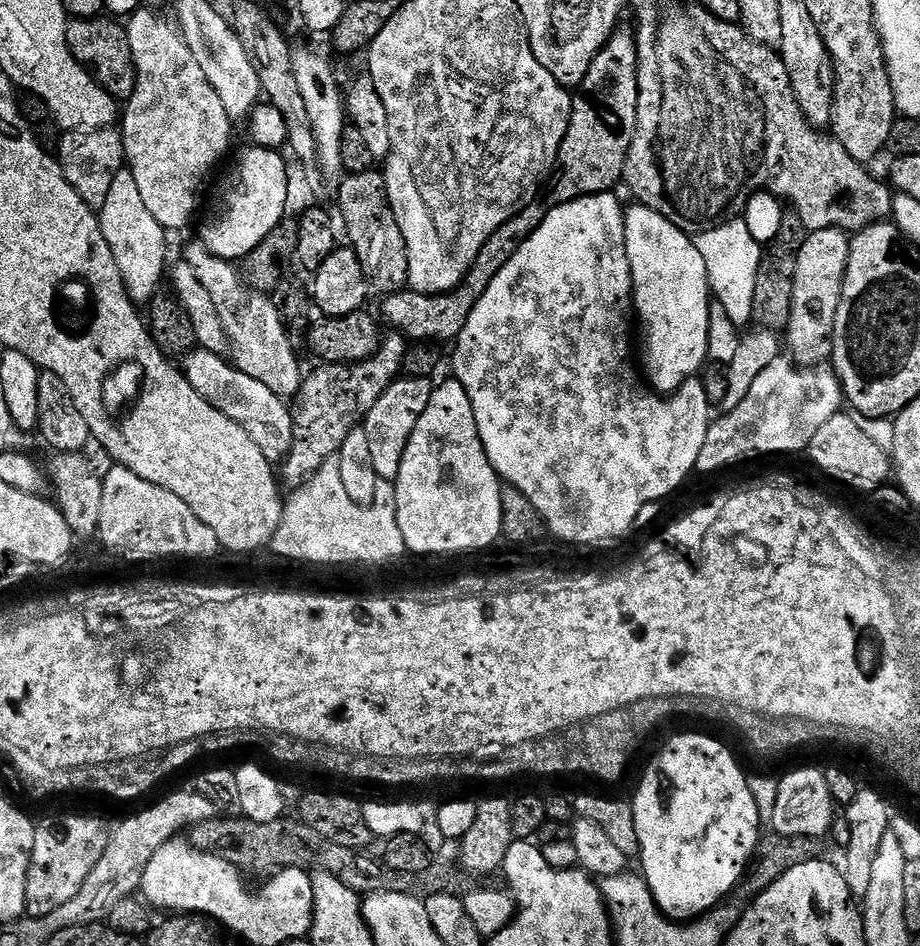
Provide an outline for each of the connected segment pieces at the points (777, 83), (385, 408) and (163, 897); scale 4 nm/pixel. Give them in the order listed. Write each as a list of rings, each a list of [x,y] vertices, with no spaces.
[[[711,16],[708,56],[692,56],[688,66],[676,66],[684,64],[684,56],[678,52],[682,48],[668,50],[668,62],[664,62],[658,56],[659,49],[652,49],[654,28],[650,24],[642,32],[634,32],[640,93],[637,129],[630,142],[622,180],[625,185],[628,183],[639,203],[662,214],[662,218],[693,238],[727,220],[743,217],[748,200],[764,187],[779,199],[792,202],[795,215],[811,232],[838,229],[855,234],[891,217],[891,187],[870,175],[867,167],[852,158],[835,137],[812,127],[798,106],[783,59],[767,44],[755,44],[736,24]]]
[[[422,377],[397,378],[391,386],[384,391],[382,398],[374,402],[368,415],[362,421],[362,429],[366,439],[370,442],[371,461],[374,462],[374,470],[381,481],[395,481],[402,466],[403,455],[406,454],[407,444],[414,434],[418,420],[426,411],[430,403],[434,384],[431,379]]]
[[[184,838],[168,840],[146,866],[140,879],[139,891],[156,908],[165,908],[168,914],[196,914],[205,912],[216,921],[219,916],[228,920],[228,900],[240,896],[246,884],[240,881],[241,869],[214,854],[196,850]]]

